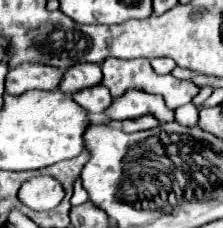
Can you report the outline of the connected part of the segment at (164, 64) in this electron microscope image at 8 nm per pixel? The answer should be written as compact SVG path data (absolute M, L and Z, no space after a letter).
M156 58L156 60L152 60L150 64L152 64L152 68L154 68L158 74L168 74L168 72L172 72L172 68L176 66L176 62L172 62L170 58Z

